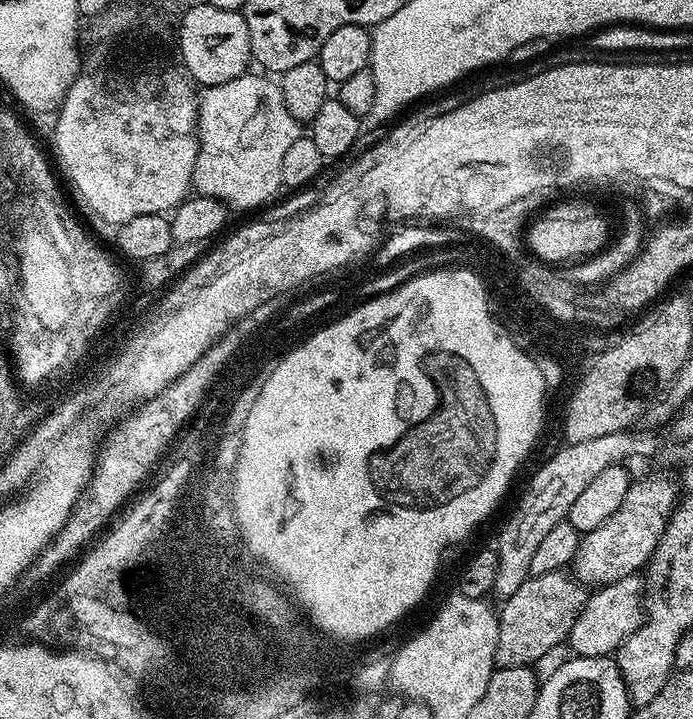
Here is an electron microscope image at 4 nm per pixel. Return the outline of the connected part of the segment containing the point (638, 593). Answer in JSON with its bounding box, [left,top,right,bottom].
[566,575,645,657]

